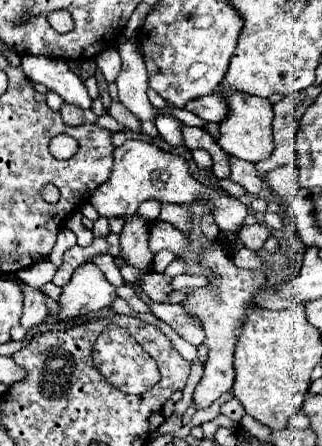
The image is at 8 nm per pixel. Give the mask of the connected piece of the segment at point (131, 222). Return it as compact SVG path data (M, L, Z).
M132 216L126 220L124 230L120 234L120 244L122 244L122 258L140 268L142 272L148 270L150 262L152 262L152 252L148 248L148 230L150 224L140 218L140 216Z

